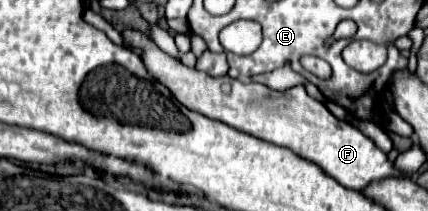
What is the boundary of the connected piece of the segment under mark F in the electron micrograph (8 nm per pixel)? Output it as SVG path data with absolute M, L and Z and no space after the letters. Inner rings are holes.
M127 27L121 31L121 37L127 47L141 49L141 59L145 69L155 75L155 79L173 93L173 97L191 111L197 111L209 119L223 121L243 133L255 135L263 141L275 143L279 147L291 149L295 155L319 165L329 177L347 189L361 191L373 181L385 177L401 177L393 163L381 149L375 149L375 143L365 137L357 127L339 121L329 113L329 109L307 95L303 85L291 87L287 91L273 91L259 83L243 83L239 79L211 77L197 69L185 67L179 59L163 53L145 33Z

